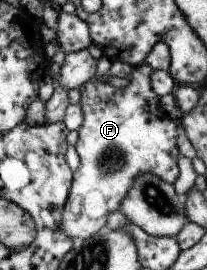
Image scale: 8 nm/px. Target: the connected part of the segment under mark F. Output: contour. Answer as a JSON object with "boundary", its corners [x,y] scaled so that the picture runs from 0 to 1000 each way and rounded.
{"boundary":[[[498,204],[473,222],[464,285],[425,300],[391,341],[406,459],[362,541],[386,611],[309,774],[309,859],[357,889],[478,863],[531,800],[580,781],[676,644],[744,644],[831,681],[870,652],[870,556],[850,541],[850,474],[870,459],[773,400],[778,356],[734,319],[739,252],[715,237],[657,248],[623,311],[565,326],[502,304],[502,281],[546,241],[536,222]]]}

